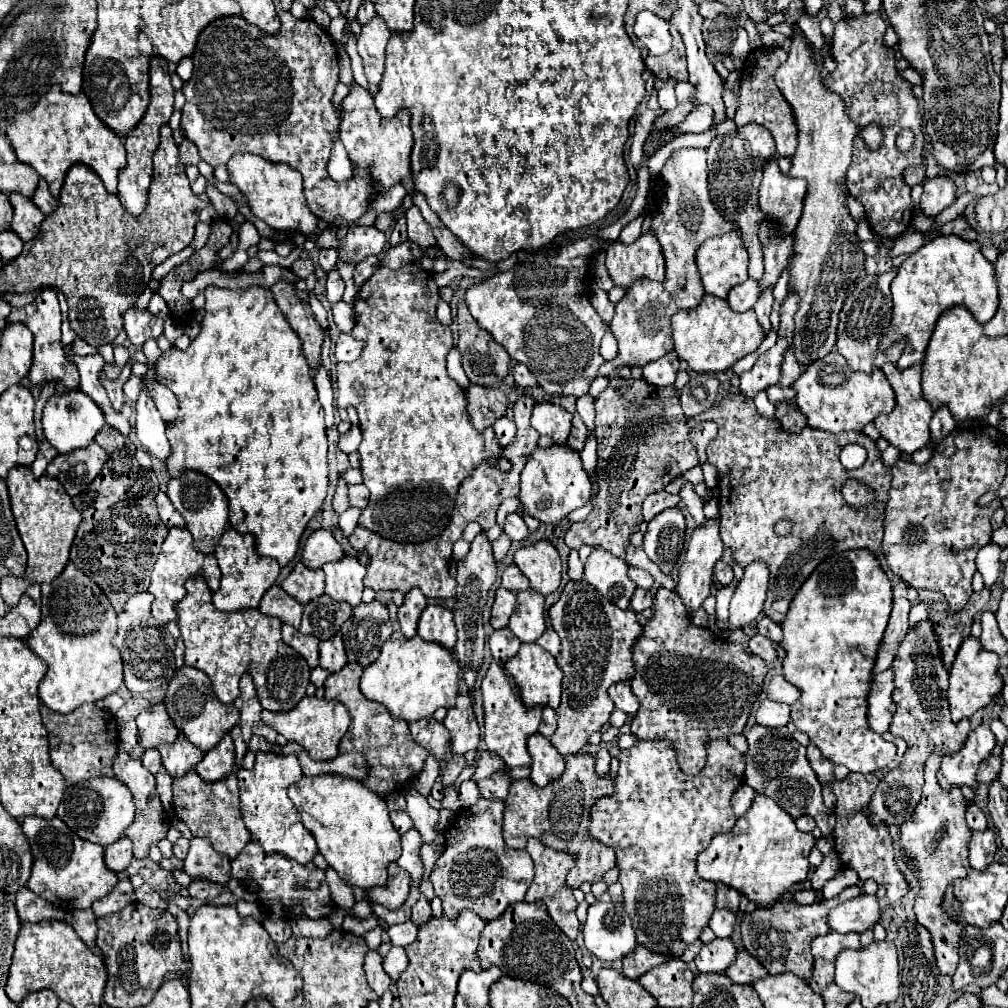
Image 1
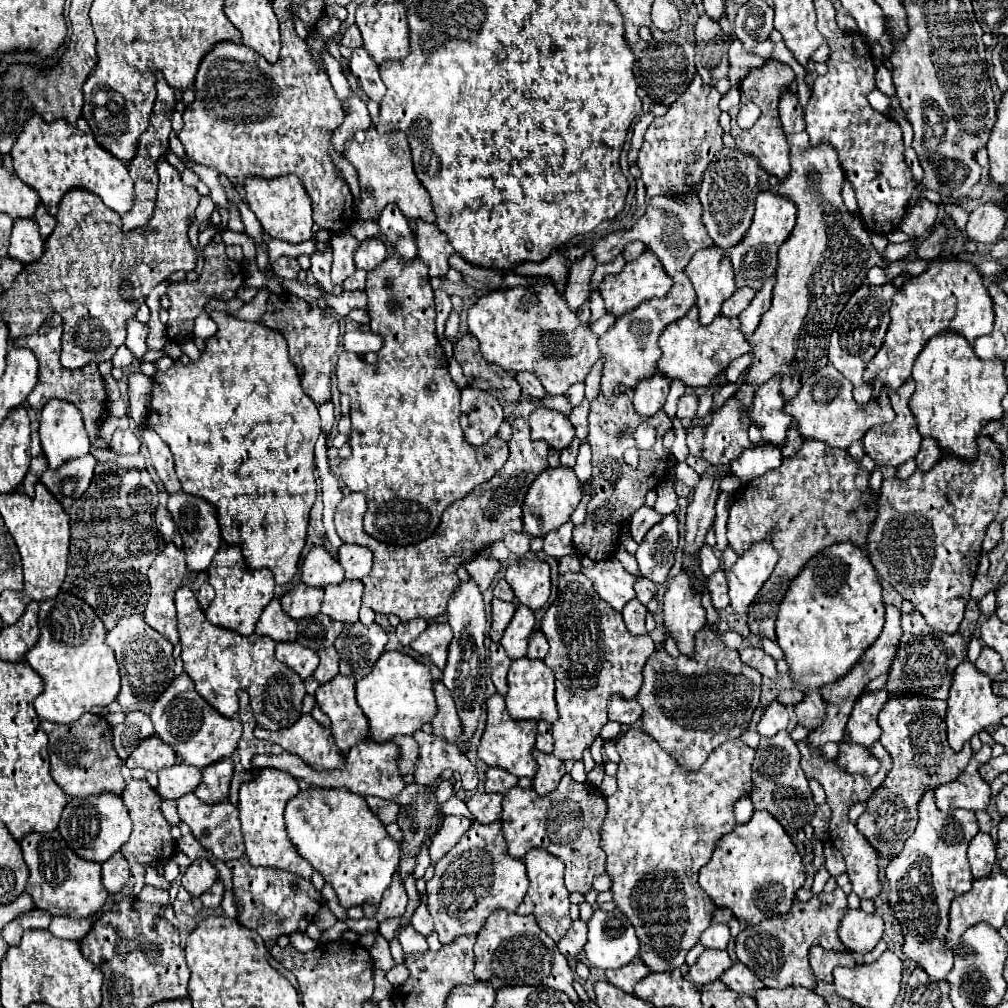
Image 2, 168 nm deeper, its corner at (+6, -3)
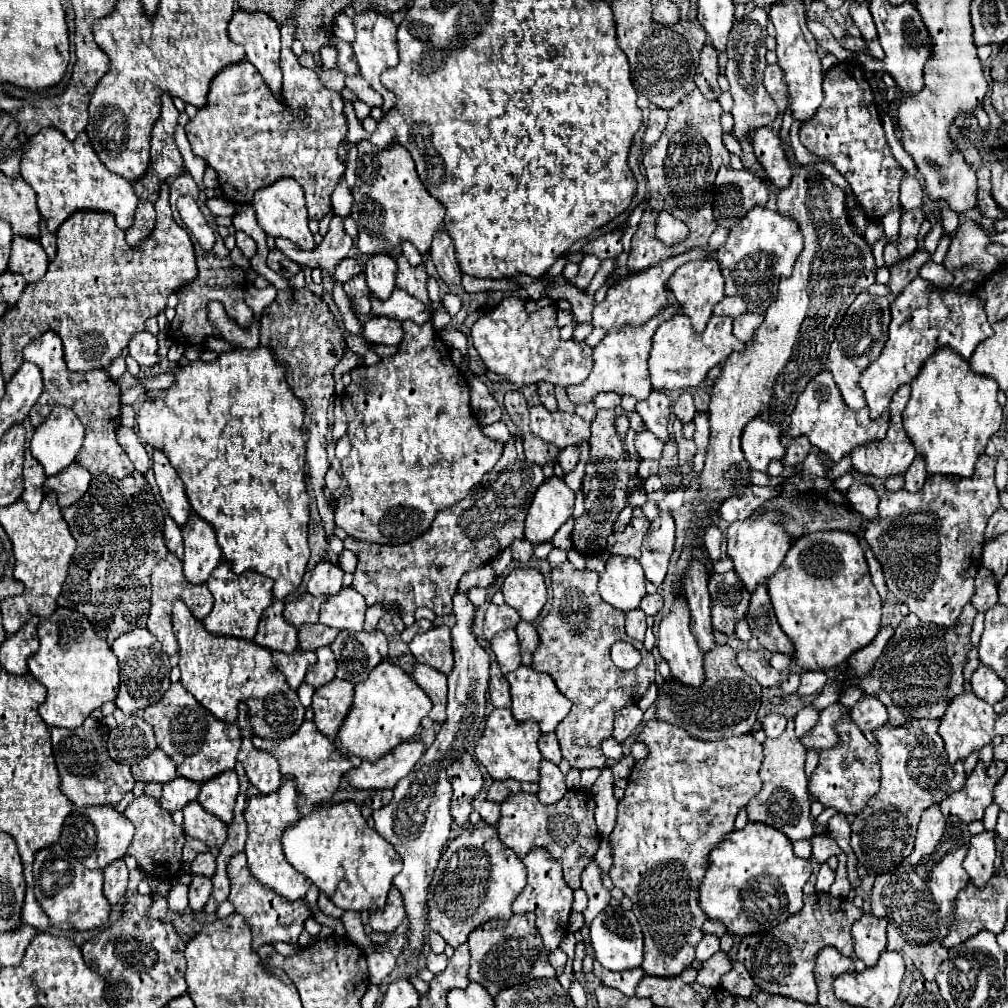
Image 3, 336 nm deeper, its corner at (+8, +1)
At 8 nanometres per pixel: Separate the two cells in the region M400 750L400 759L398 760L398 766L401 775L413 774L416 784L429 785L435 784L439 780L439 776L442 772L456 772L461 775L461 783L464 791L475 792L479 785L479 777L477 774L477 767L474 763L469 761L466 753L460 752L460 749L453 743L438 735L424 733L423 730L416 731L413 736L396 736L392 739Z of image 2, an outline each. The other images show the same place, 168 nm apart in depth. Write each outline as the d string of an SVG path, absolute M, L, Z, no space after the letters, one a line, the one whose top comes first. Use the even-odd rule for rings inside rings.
M423 730L416 731L413 738L419 746L419 755L415 772L413 772L416 784L435 784L442 772L456 772L461 775L461 783L464 791L475 792L479 785L477 767L469 761L466 753L453 743L438 735L424 733Z
M396 736L392 739L400 750L400 759L398 760L398 766L401 775L409 775L415 772L415 766L417 764L419 755L419 746L413 736Z

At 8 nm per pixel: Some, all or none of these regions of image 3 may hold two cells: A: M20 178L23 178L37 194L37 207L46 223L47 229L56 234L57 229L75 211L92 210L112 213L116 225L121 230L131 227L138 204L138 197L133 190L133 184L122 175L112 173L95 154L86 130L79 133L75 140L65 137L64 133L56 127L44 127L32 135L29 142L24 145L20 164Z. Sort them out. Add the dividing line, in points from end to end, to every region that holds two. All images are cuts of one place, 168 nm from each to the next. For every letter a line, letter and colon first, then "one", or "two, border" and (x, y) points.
A: one

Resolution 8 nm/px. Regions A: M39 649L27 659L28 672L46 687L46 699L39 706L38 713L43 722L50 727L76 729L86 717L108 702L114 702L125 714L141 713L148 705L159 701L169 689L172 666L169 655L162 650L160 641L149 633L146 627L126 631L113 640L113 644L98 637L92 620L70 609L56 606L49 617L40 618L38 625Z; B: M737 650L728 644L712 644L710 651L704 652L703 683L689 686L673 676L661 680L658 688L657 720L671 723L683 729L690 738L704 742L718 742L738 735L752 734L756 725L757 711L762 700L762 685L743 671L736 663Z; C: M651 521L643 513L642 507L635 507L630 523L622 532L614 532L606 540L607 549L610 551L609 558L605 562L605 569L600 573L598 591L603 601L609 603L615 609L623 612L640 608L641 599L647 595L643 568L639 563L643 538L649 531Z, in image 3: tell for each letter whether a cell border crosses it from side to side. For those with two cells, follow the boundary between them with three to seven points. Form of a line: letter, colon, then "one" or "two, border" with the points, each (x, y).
A: two, border (110, 644), (109, 646), (117, 659), (119, 668), (119, 686), (114, 701)
B: one
C: two, border (611, 554), (632, 556), (638, 560)

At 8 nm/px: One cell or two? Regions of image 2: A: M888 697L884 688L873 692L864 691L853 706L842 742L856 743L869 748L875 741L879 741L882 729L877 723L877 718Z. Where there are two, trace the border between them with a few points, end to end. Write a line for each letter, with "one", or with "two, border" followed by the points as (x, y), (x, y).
A: one

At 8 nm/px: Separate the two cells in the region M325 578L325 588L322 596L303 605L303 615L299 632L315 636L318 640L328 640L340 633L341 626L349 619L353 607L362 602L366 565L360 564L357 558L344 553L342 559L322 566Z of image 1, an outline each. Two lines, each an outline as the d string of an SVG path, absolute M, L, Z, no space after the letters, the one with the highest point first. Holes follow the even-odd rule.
M344 553L342 559L322 566L325 578L324 593L332 600L344 601L354 607L362 602L366 565Z
M323 593L310 603L303 605L303 615L299 632L315 636L318 640L328 640L340 633L341 626L349 619L353 607L344 601L332 600Z

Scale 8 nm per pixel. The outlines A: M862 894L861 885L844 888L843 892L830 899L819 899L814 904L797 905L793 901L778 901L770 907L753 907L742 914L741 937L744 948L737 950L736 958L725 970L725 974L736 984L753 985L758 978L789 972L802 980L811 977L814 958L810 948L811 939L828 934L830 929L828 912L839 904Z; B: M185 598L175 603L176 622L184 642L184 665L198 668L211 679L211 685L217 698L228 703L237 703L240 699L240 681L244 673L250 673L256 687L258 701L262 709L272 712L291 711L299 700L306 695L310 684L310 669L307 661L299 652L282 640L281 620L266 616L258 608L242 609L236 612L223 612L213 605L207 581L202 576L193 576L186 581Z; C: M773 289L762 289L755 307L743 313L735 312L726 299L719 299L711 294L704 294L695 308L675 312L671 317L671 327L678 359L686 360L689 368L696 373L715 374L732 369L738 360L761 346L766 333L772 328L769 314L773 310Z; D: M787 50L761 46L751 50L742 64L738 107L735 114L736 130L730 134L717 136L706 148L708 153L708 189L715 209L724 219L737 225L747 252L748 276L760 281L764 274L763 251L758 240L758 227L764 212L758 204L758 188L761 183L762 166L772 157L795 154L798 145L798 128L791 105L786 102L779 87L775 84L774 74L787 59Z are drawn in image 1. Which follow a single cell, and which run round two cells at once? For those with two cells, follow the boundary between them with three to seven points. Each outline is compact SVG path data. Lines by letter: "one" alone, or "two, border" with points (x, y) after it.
A: two, border (744, 947), (764, 967), (768, 974)
B: one
C: two, border (751, 309), (754, 311), (759, 325), (766, 332)
D: two, border (736, 127), (747, 122), (758, 122), (770, 134), (774, 141), (775, 153), (777, 155)

